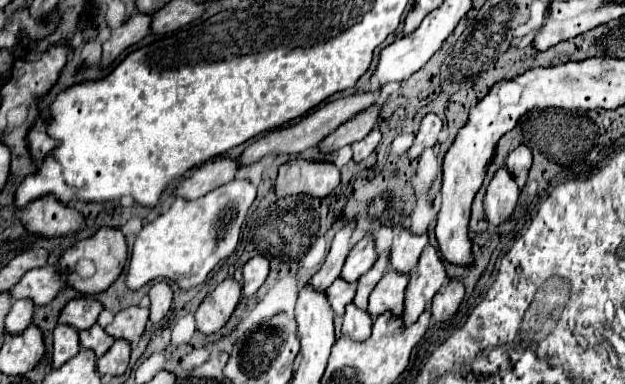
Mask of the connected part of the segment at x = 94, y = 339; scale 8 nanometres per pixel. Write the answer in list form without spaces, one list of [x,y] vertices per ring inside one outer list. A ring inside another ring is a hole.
[[[94,324],[92,328],[80,332],[80,346],[86,348],[86,350],[94,350],[94,354],[96,354],[98,358],[100,358],[102,354],[106,354],[106,350],[108,350],[108,346],[110,346],[112,342],[114,342],[114,338],[106,336],[104,330],[102,330],[98,324]]]

